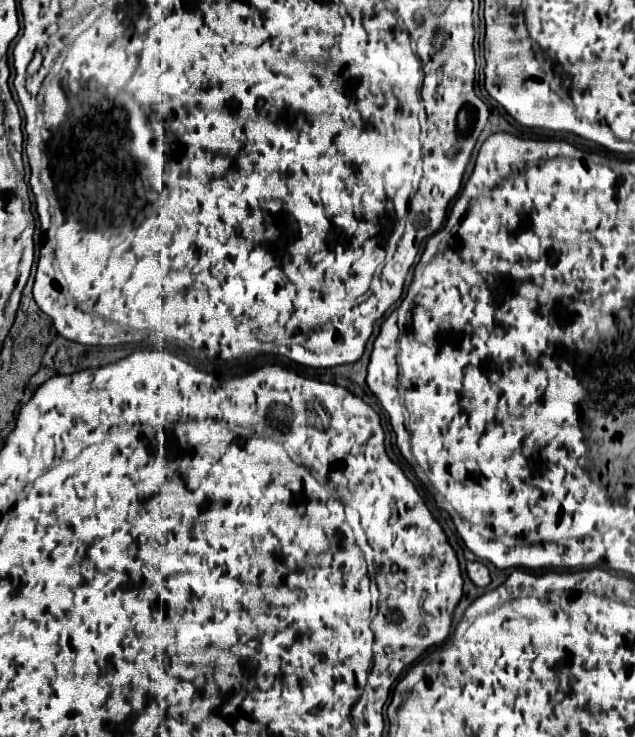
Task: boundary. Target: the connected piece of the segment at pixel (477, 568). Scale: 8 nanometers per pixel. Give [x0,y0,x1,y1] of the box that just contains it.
[467,562,491,588]

